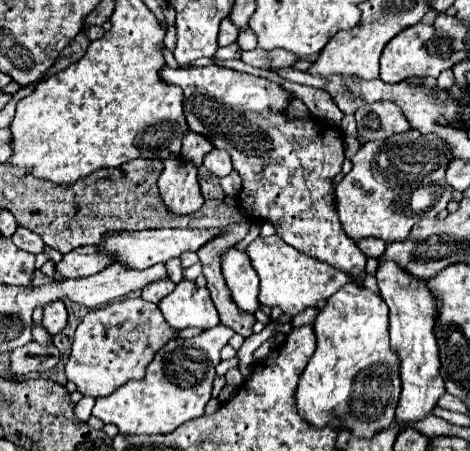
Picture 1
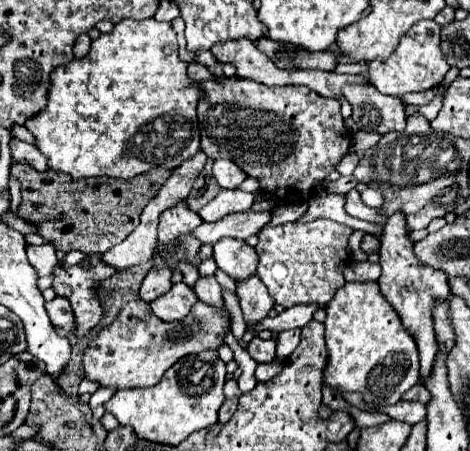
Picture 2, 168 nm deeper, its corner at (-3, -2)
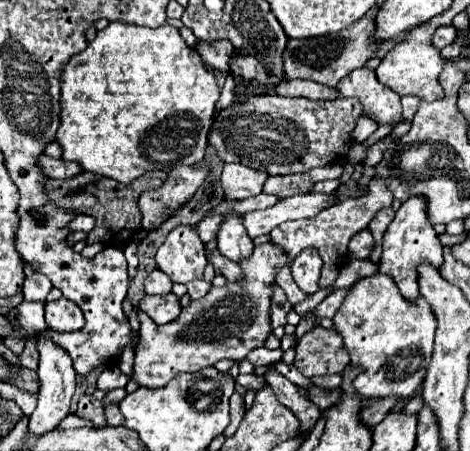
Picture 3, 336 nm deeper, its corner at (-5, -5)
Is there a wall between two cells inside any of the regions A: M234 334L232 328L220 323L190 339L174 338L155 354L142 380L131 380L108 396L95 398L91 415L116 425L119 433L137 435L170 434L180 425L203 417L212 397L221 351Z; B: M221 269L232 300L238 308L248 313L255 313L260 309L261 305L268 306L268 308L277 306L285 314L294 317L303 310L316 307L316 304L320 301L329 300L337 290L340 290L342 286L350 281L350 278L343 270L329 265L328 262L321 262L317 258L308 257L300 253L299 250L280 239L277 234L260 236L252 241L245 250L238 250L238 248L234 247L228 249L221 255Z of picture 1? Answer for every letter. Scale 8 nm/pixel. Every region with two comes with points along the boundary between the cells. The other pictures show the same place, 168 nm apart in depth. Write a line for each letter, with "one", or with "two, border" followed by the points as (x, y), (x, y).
A: one
B: two, border (245, 250), (258, 276), (257, 300), (260, 305)

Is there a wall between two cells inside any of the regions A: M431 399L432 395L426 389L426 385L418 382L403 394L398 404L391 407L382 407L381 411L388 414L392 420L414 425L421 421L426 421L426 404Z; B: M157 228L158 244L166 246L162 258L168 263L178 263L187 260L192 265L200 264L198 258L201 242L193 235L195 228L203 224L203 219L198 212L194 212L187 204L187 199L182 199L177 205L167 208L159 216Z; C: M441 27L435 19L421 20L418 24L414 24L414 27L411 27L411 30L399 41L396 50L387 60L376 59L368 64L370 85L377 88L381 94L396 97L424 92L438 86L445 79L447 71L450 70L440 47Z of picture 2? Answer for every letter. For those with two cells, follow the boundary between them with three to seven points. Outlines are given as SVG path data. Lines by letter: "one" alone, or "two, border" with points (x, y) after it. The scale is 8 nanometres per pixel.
A: two, border (401, 400), (416, 400), (425, 404)
B: one
C: one

